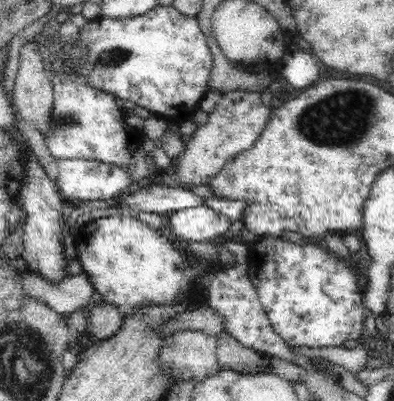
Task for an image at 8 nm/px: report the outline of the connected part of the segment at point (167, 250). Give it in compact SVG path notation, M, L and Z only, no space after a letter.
M132 216L88 217L76 236L77 258L104 301L121 309L148 303L166 304L179 293L186 270L182 251L168 235L159 233Z

